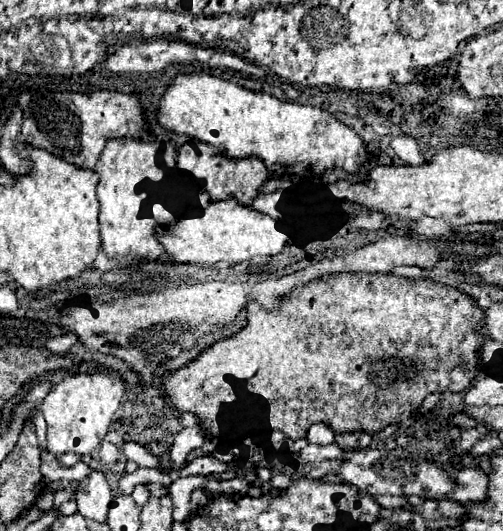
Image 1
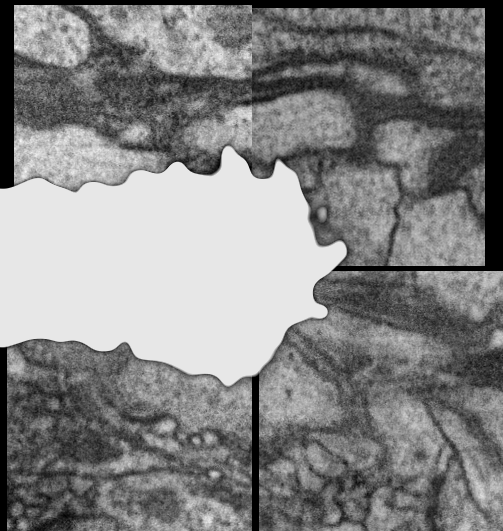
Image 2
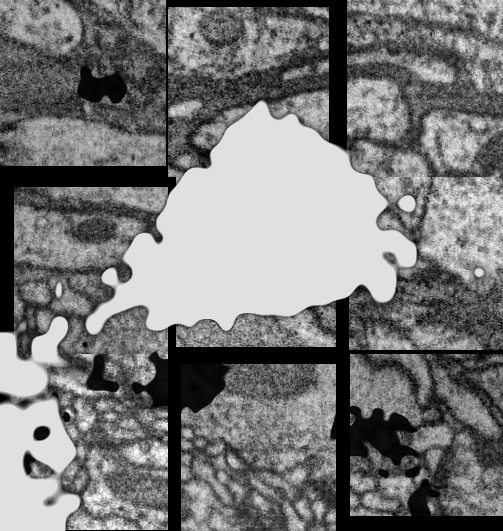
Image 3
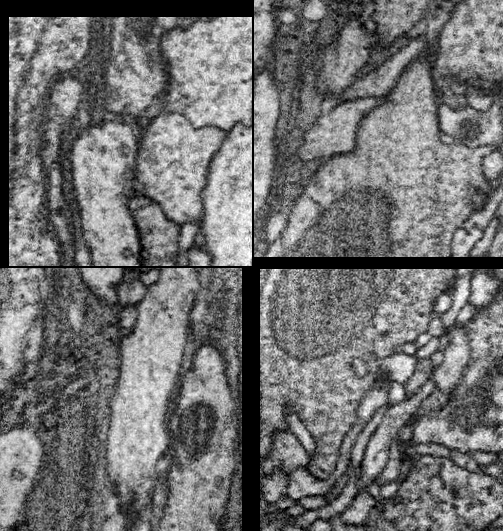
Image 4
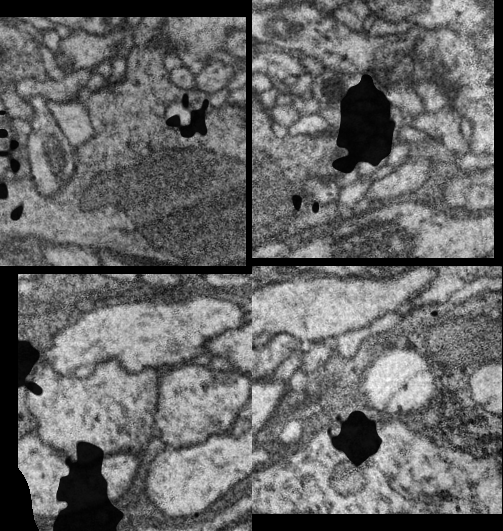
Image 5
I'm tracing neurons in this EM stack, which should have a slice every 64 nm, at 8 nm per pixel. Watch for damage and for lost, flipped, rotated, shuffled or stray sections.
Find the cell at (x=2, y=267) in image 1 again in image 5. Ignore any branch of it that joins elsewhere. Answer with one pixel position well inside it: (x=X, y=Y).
(x=89, y=417)

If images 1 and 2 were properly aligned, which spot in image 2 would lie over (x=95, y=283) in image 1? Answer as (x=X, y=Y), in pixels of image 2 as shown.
(x=410, y=311)

